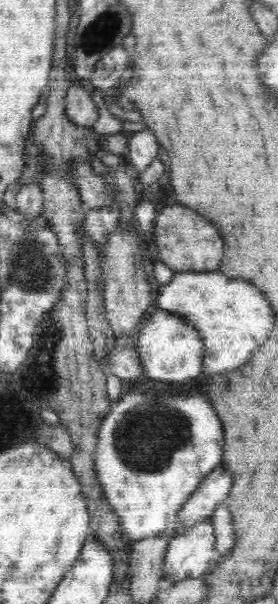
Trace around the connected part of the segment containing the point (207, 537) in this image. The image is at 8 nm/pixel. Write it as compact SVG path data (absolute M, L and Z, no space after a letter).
M210 517L177 533L166 550L163 583L201 577L217 553L215 536Z

